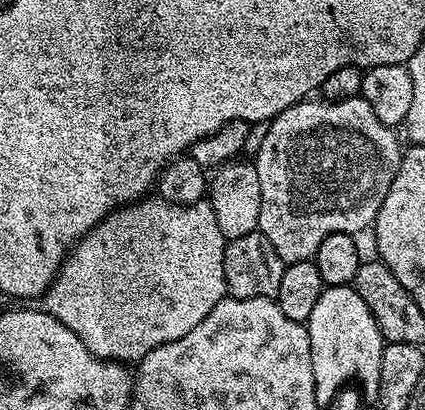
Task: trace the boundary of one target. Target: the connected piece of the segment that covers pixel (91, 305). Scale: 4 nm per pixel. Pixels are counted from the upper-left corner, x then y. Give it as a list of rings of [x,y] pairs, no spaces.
[[[143,197],[136,203],[128,203],[126,206],[118,208],[117,211],[108,215],[104,222],[97,223],[83,239],[79,239],[71,247],[69,255],[62,263],[62,270],[59,271],[54,284],[40,299],[44,310],[52,317],[56,317],[56,321],[60,321],[60,325],[68,325],[68,329],[72,329],[72,333],[76,333],[76,337],[80,337],[80,341],[84,341],[84,345],[88,345],[92,354],[101,359],[112,359],[115,363],[137,364],[145,355],[152,353],[152,349],[156,349],[168,341],[176,341],[180,337],[184,337],[184,333],[192,333],[192,329],[196,329],[196,325],[200,325],[200,321],[204,321],[204,317],[208,317],[208,313],[212,313],[212,309],[216,309],[218,302],[227,298],[228,295],[224,281],[224,249],[228,240],[220,231],[219,222],[209,198],[202,198],[194,204],[172,204],[159,197],[150,198]]]

